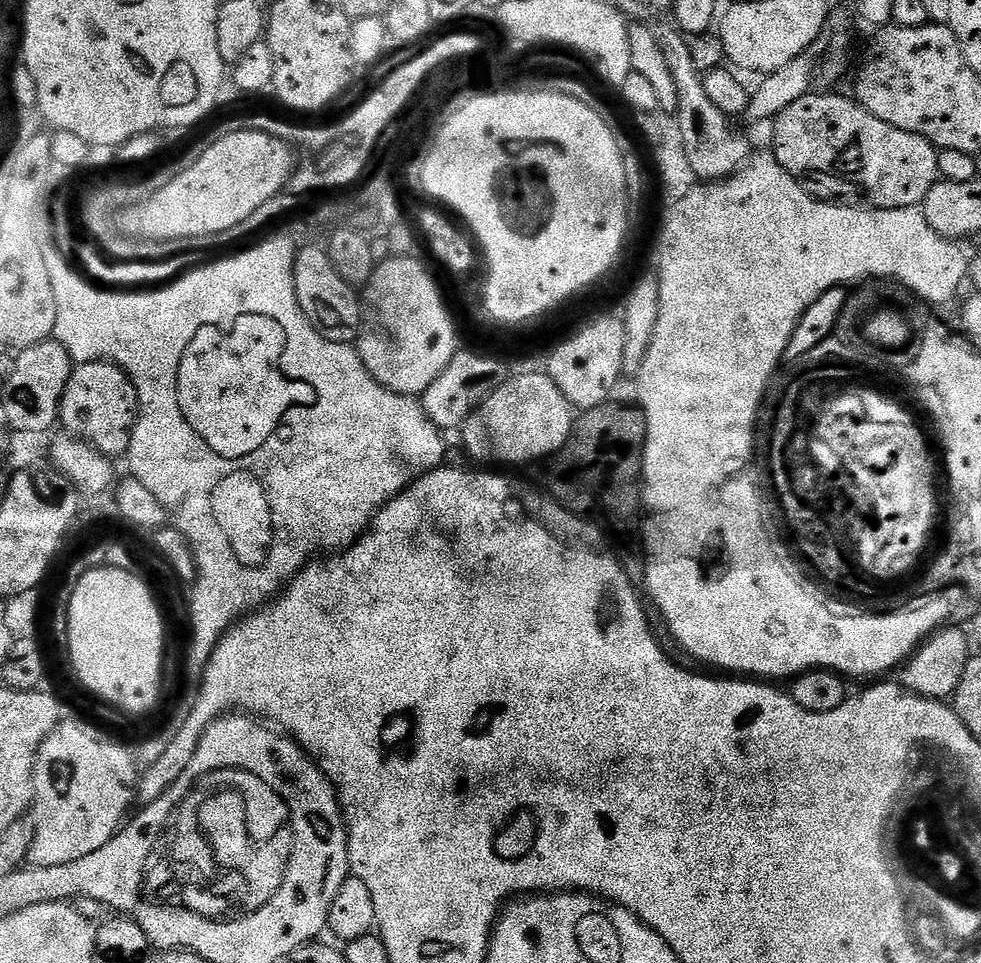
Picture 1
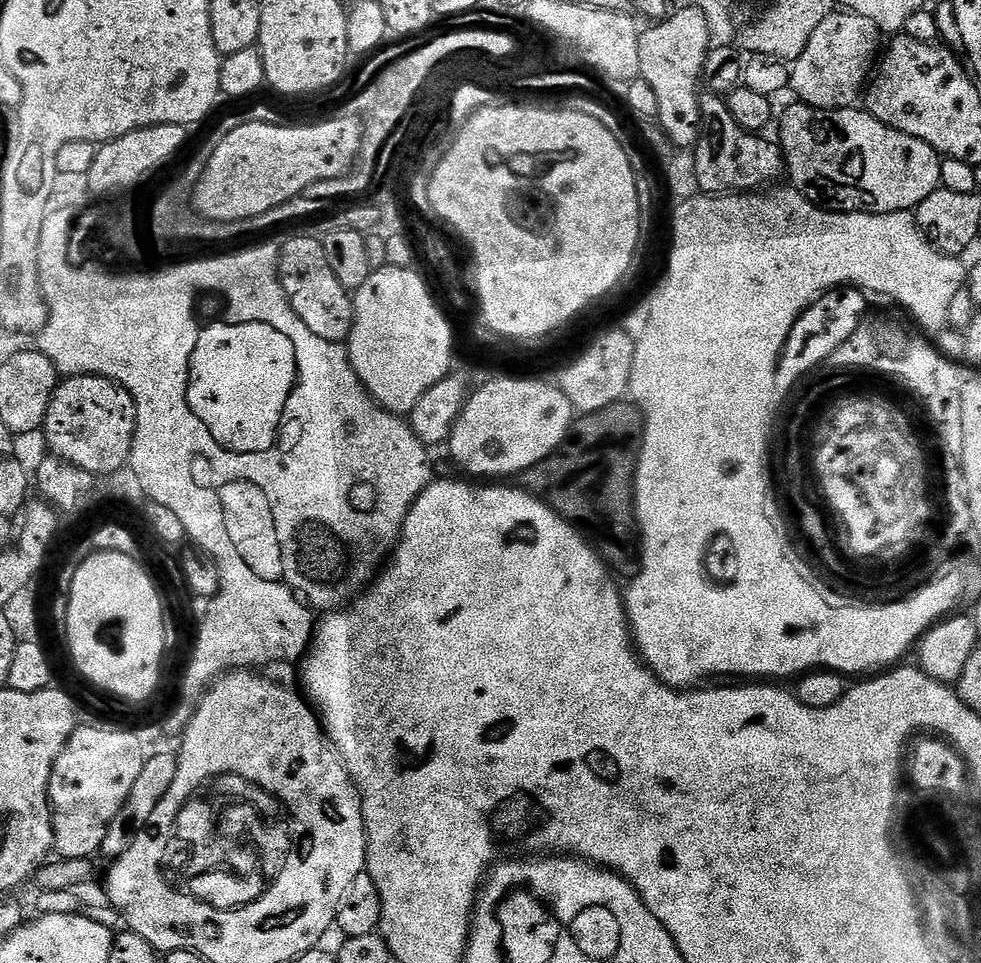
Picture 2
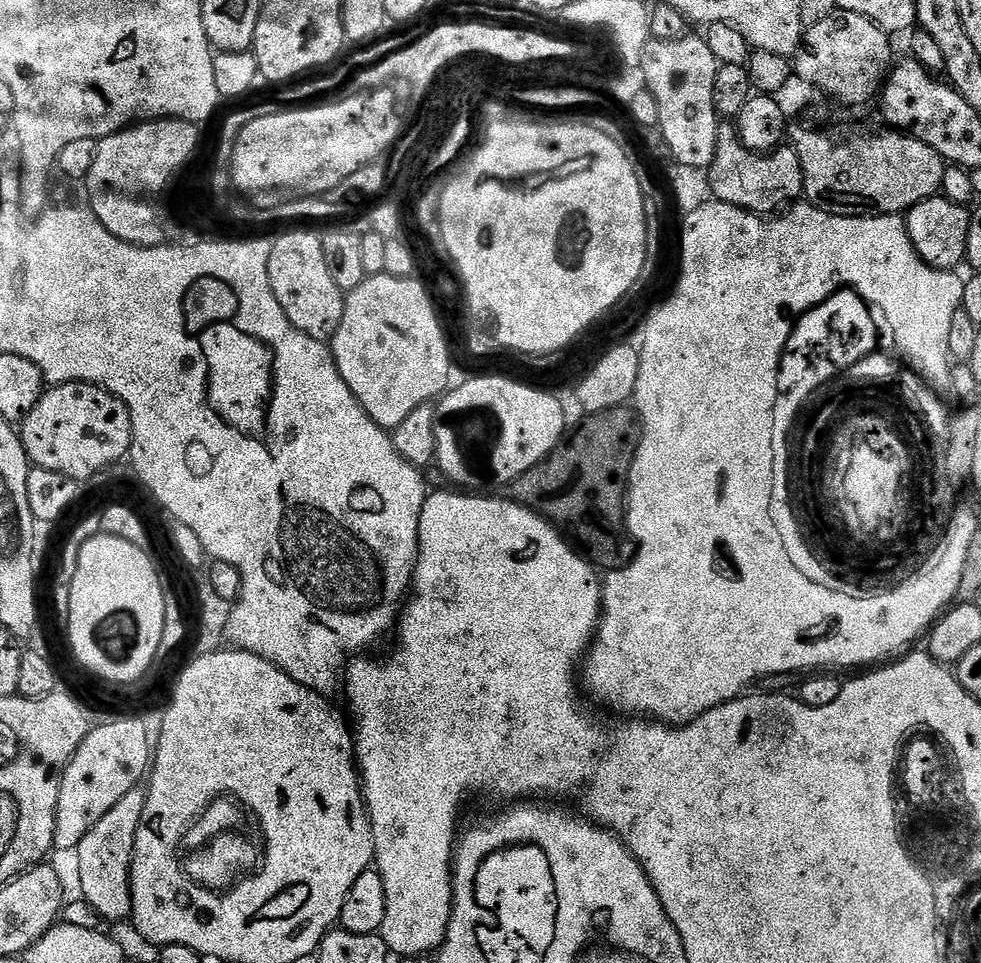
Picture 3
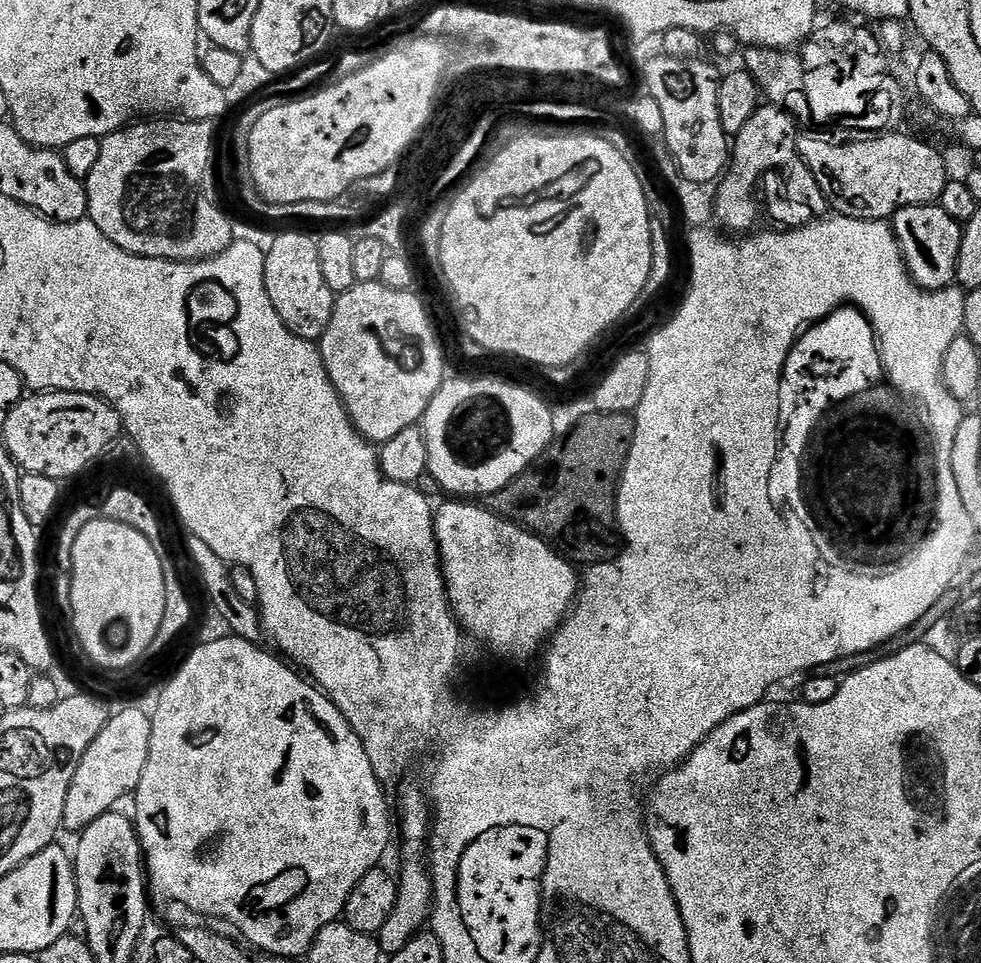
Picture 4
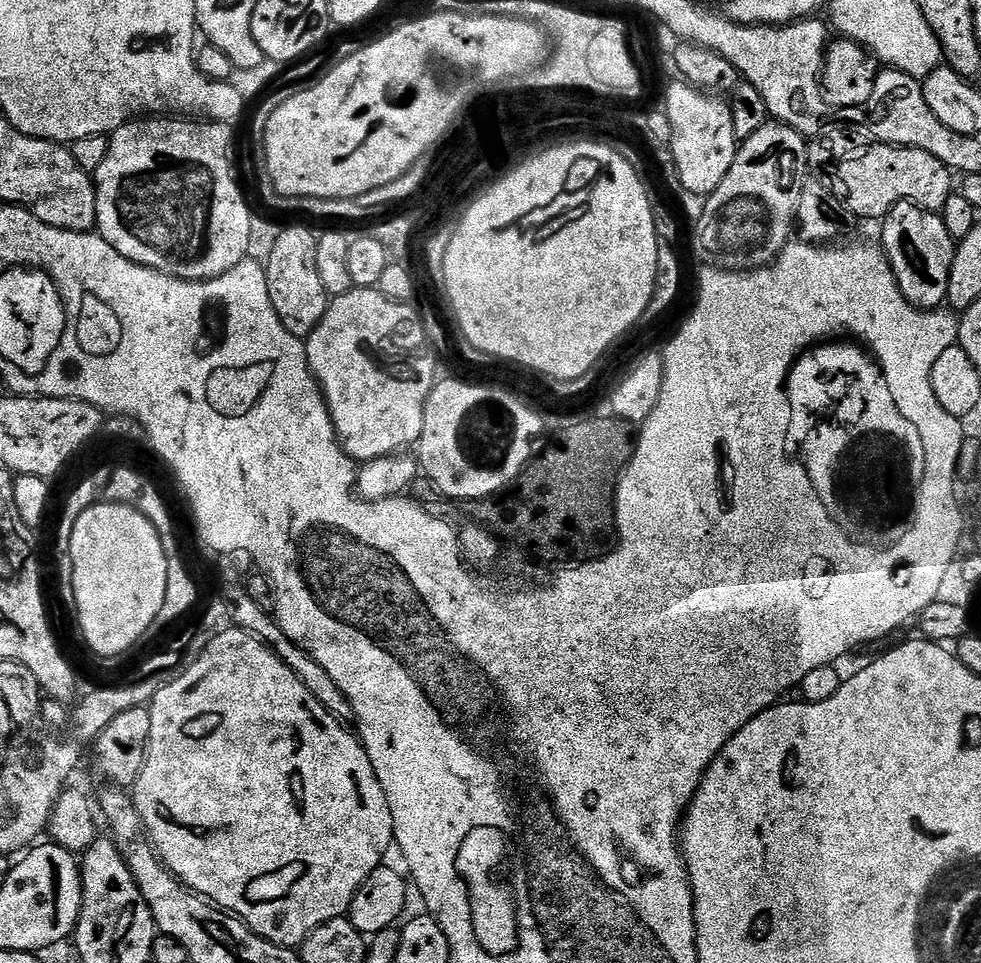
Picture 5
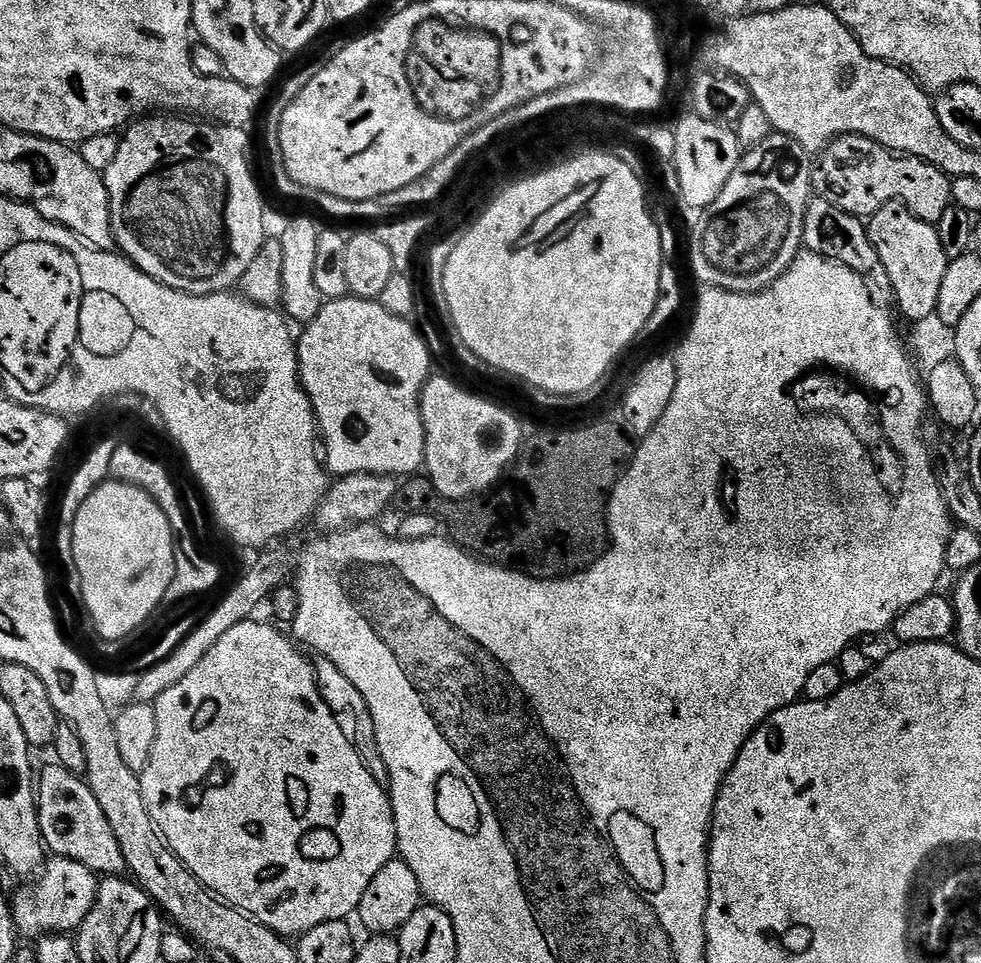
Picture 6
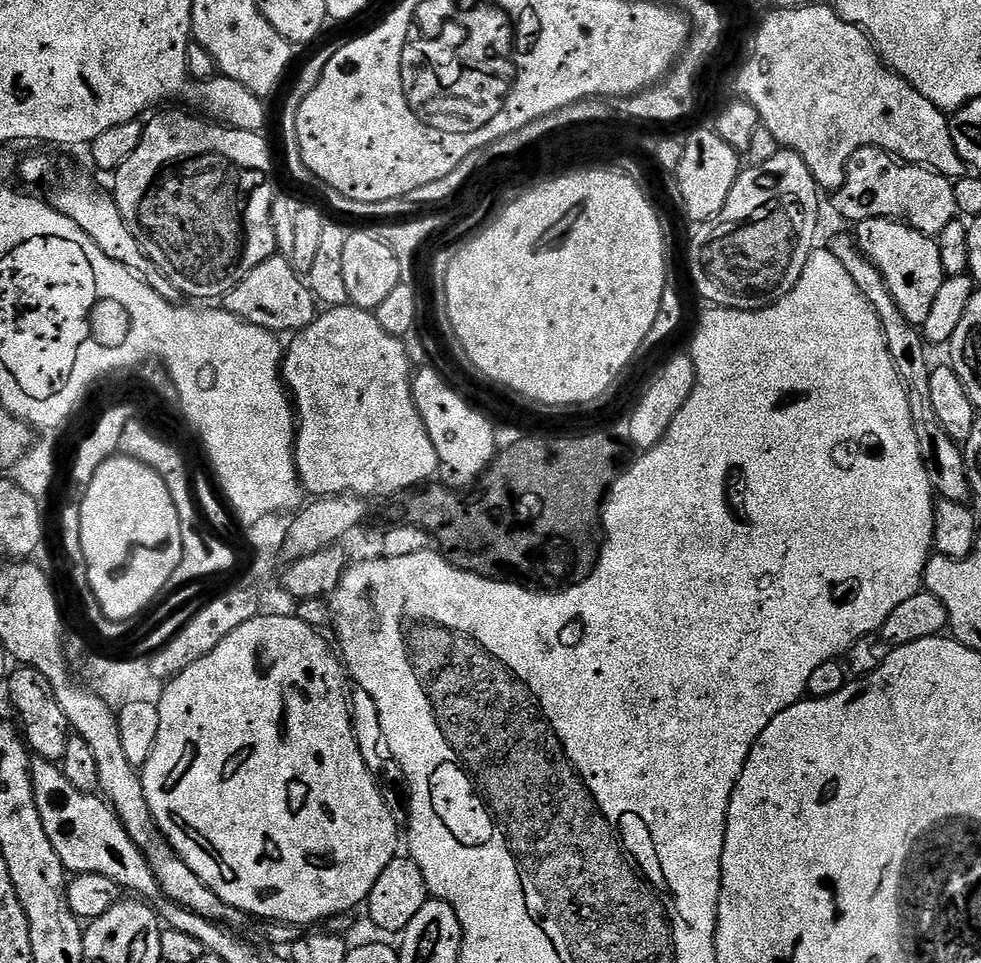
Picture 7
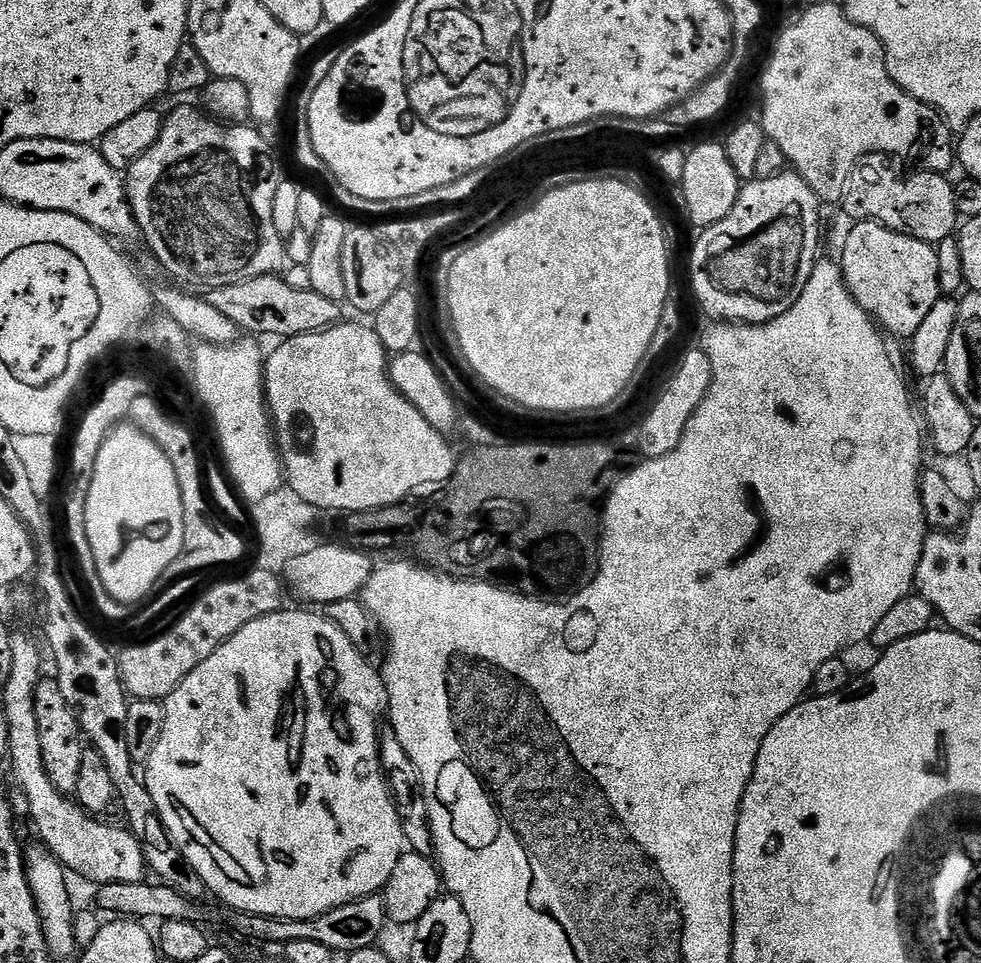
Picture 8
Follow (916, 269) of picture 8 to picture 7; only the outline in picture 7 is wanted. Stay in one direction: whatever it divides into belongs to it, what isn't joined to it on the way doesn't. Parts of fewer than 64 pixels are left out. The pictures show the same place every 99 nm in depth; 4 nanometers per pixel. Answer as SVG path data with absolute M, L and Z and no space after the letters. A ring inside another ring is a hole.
M870 218L859 221L855 228L854 239L860 251L880 271L902 314L906 314L911 324L923 326L934 307L934 298L938 298L938 290L942 290L946 279L939 243L902 220Z

